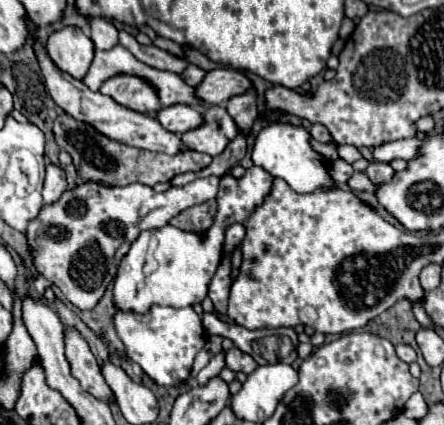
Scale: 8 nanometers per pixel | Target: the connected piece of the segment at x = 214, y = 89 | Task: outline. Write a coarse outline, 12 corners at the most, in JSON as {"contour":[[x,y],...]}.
{"contour":[[217,68],[195,90],[207,104],[249,92],[241,70]]}

